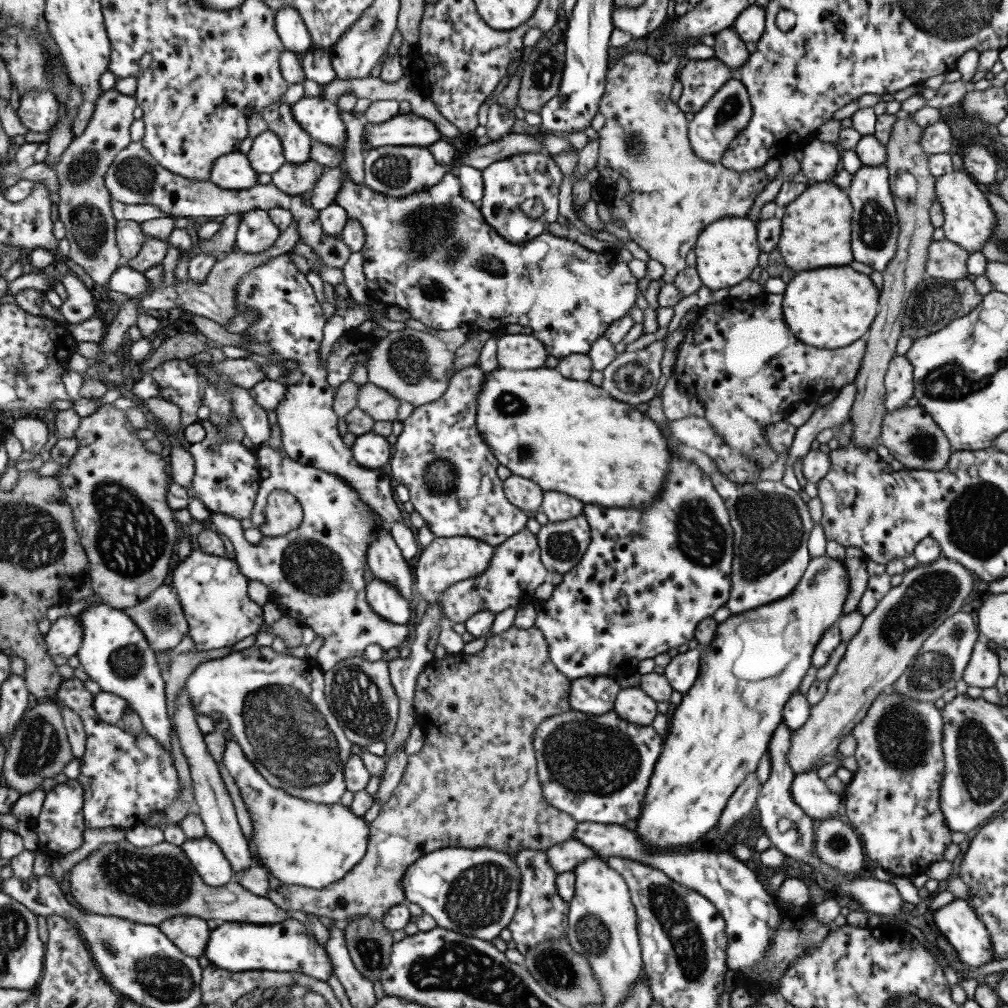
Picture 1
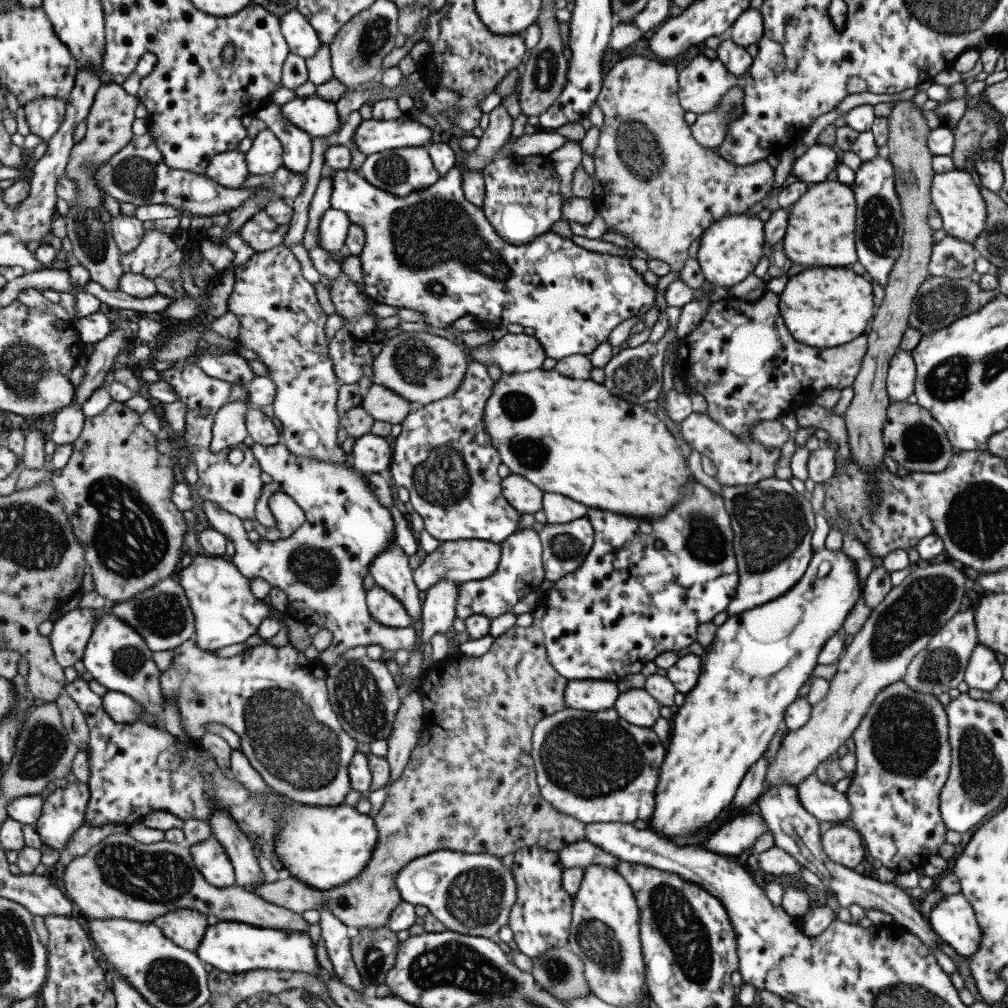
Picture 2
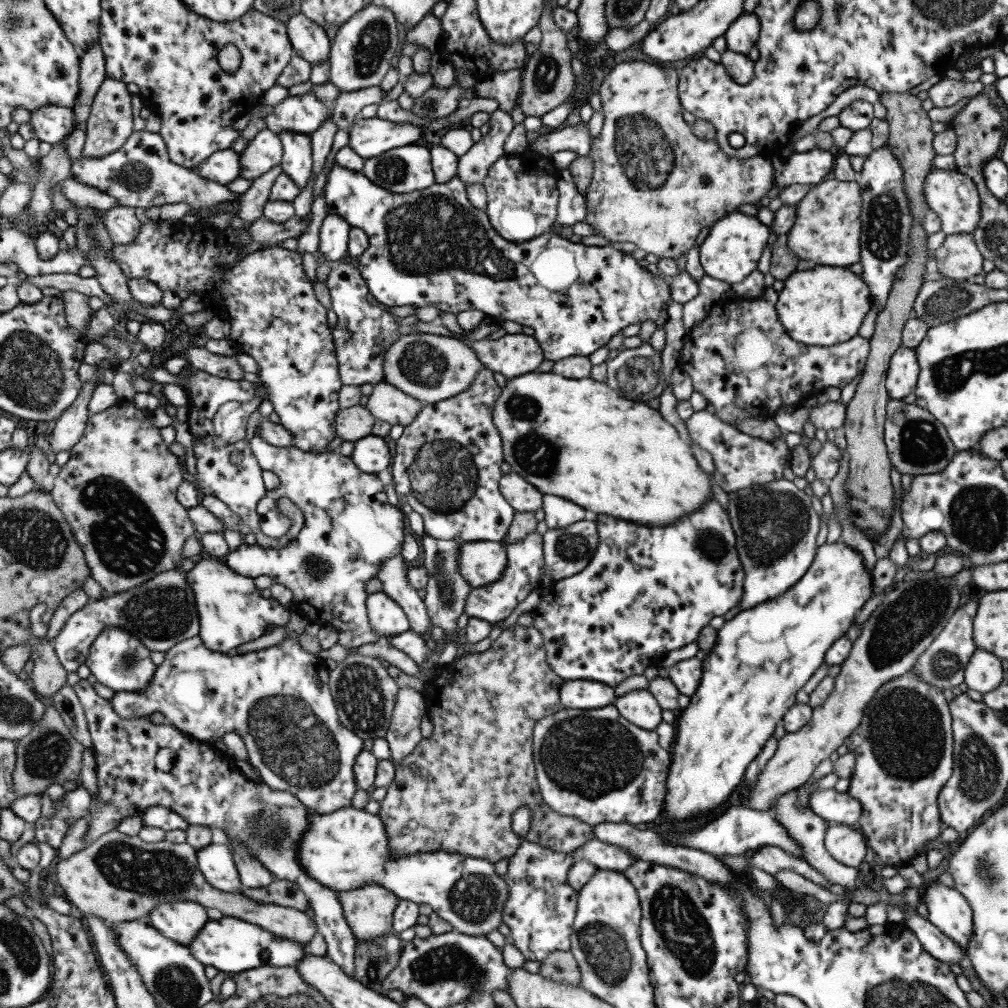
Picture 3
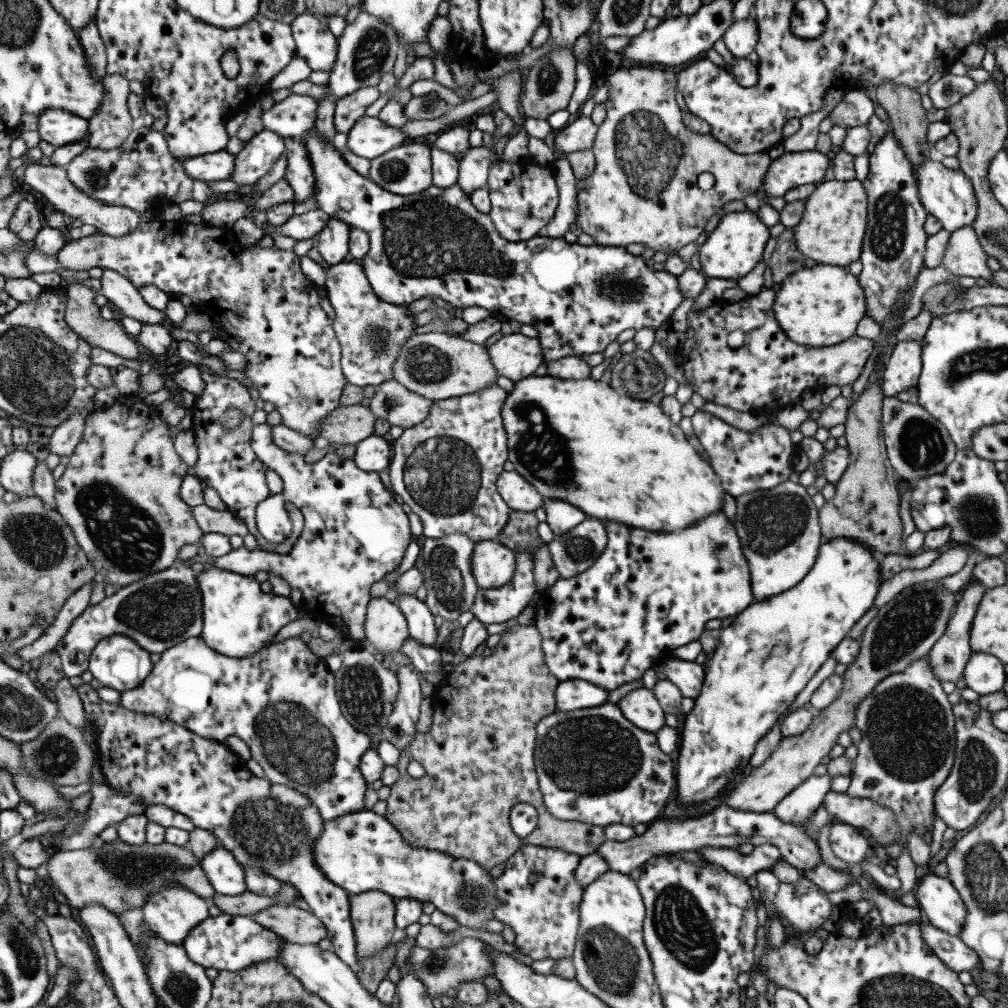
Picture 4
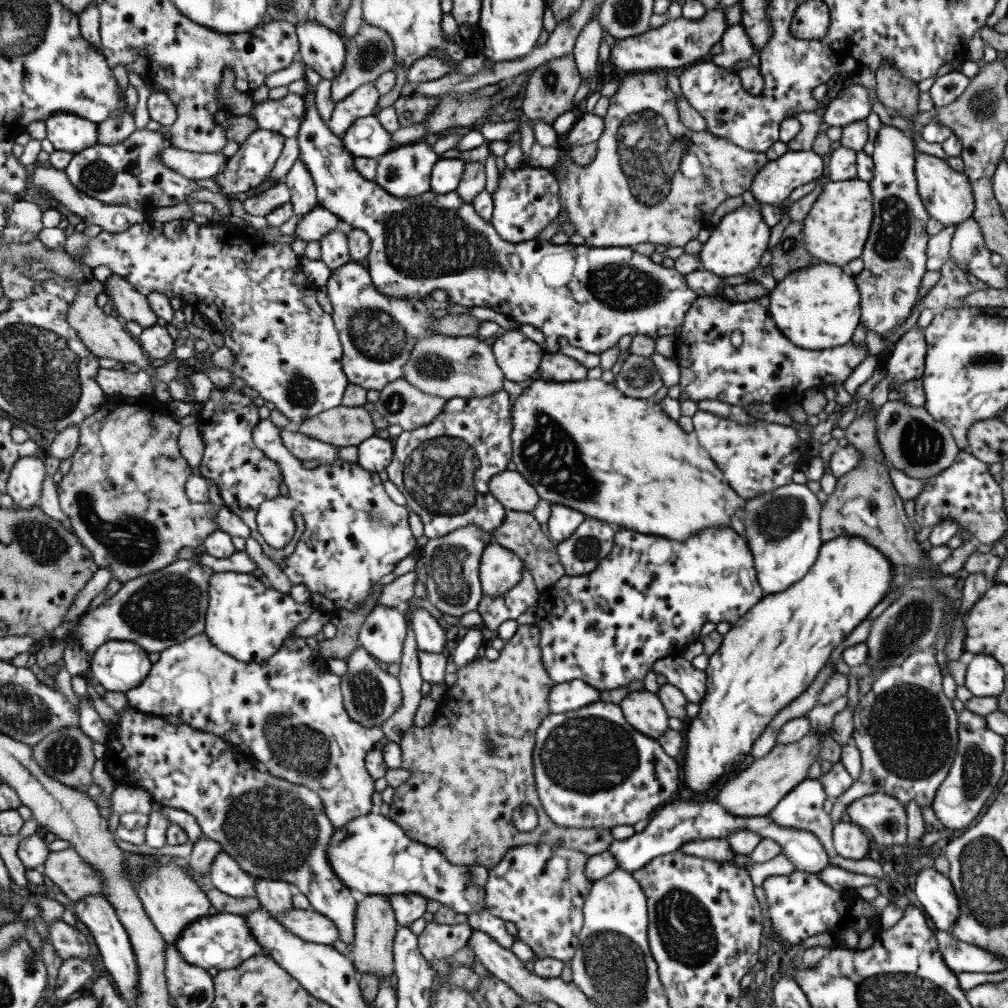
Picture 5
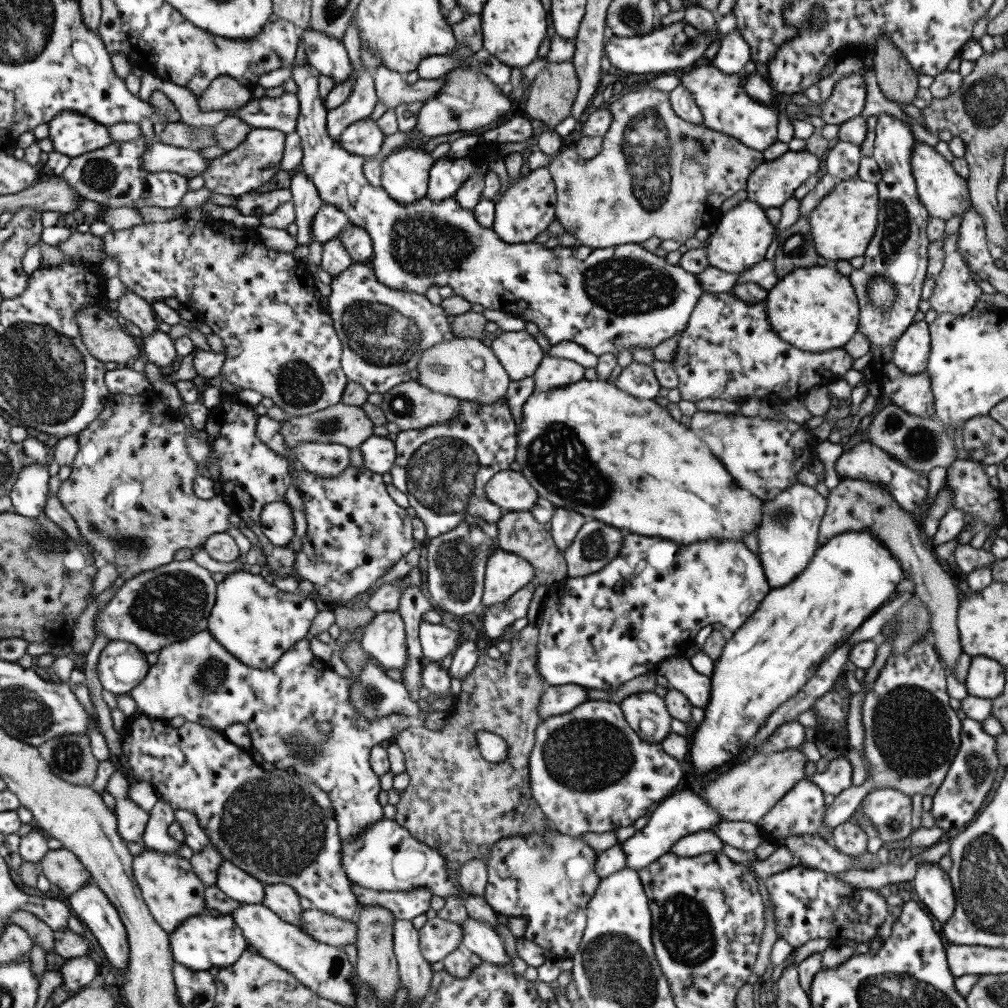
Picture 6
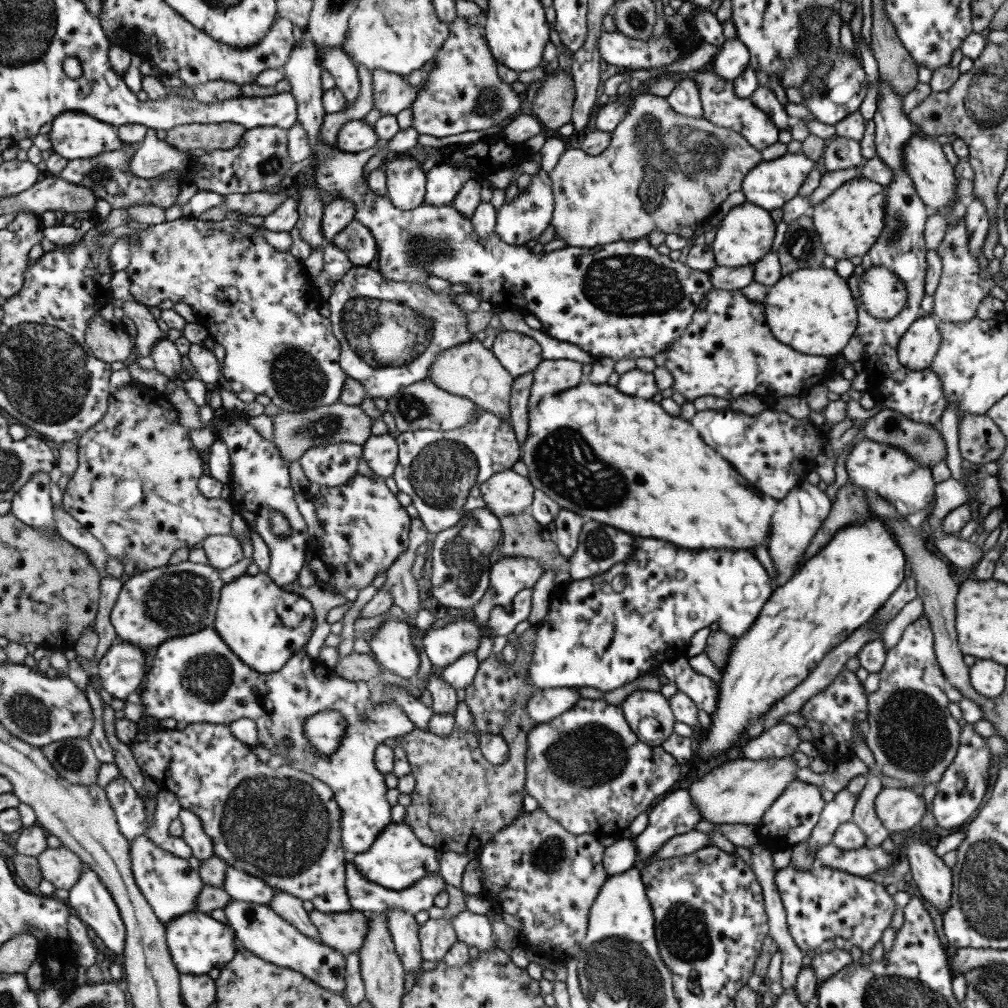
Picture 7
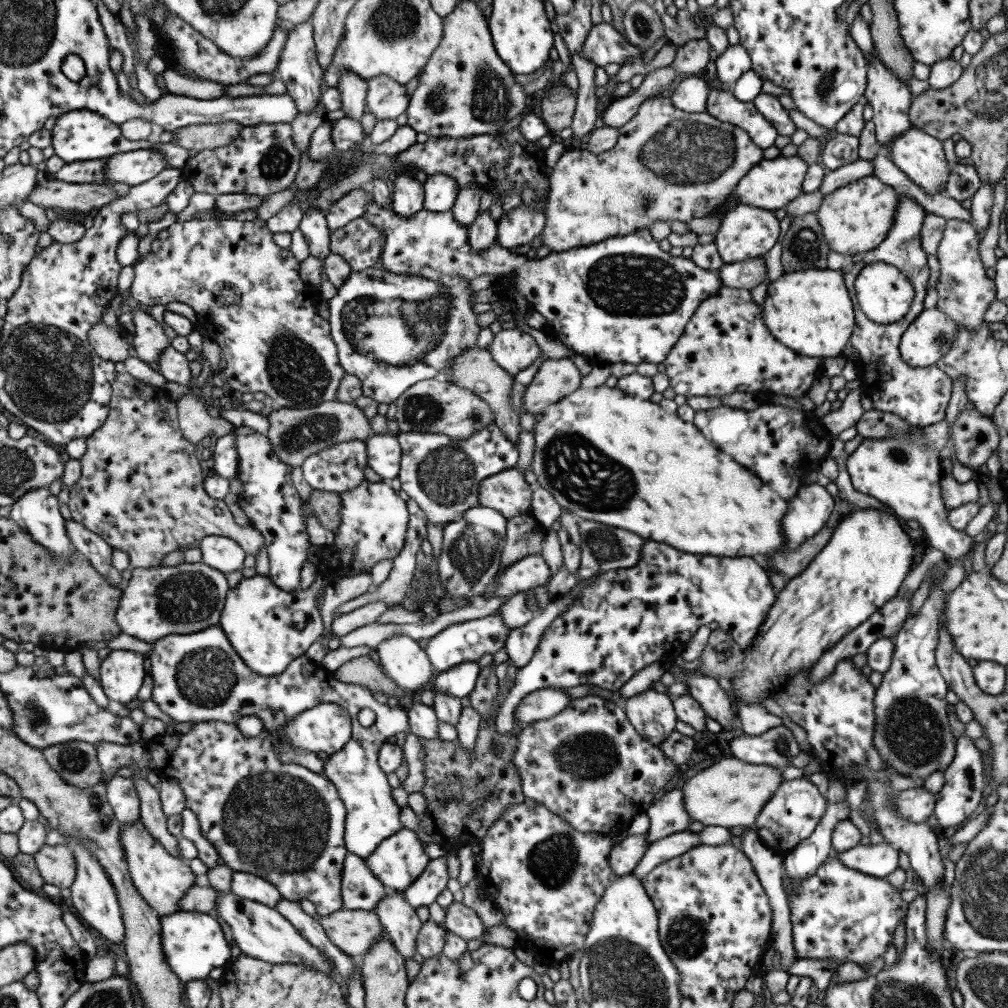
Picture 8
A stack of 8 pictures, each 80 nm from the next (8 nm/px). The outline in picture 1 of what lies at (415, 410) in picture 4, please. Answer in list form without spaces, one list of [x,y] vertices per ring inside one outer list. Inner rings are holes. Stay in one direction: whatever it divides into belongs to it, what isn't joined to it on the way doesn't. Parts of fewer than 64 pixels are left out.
[[[366,382],[358,385],[356,407],[369,415],[374,422],[390,422],[397,420],[400,401],[386,390]]]

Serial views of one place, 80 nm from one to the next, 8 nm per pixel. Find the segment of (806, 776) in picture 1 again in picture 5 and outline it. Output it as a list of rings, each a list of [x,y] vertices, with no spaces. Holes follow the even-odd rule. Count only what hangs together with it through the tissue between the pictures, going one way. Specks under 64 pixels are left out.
[[[879,793],[867,795],[855,799],[844,811],[846,820],[851,824],[860,826],[877,847],[889,847],[894,844],[902,846],[903,849],[907,848],[905,842],[905,808],[894,796]]]

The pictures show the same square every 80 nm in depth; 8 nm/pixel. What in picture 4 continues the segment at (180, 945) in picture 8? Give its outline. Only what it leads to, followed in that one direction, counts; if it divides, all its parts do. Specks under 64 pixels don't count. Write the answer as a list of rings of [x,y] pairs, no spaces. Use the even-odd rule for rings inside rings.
[[[221,912],[219,916],[215,916],[215,918],[209,916],[191,928],[191,931],[187,933],[187,937],[181,942],[181,946],[183,950],[185,950],[187,958],[189,958],[191,962],[203,966],[204,969],[214,968],[218,972],[228,971],[233,973],[235,971],[241,971],[243,968],[253,965],[255,962],[277,959],[277,957],[279,957],[281,942],[279,942],[279,938],[277,938],[272,931],[260,927],[248,916]]]

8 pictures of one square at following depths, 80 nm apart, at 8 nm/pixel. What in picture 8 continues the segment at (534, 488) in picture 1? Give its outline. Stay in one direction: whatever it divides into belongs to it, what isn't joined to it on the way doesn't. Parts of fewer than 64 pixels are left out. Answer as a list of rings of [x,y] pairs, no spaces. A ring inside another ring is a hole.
[[[516,468],[503,470],[478,484],[479,505],[496,510],[506,519],[528,513],[532,491]]]

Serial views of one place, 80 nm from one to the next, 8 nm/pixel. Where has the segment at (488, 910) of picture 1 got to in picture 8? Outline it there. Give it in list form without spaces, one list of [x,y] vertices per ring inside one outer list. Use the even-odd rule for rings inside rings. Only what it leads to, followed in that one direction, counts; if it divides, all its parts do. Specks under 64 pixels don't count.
[[[401,827],[391,836],[378,842],[373,852],[364,858],[365,866],[386,889],[402,892],[423,872],[430,861],[421,845],[416,833]]]

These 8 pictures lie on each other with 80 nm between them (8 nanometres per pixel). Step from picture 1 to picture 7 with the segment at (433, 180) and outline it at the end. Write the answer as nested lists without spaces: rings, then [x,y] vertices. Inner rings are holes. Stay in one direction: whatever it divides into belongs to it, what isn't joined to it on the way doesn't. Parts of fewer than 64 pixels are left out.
[[[408,154],[390,156],[384,171],[386,197],[397,210],[413,210],[424,201],[424,186],[426,176],[421,169],[421,163]]]

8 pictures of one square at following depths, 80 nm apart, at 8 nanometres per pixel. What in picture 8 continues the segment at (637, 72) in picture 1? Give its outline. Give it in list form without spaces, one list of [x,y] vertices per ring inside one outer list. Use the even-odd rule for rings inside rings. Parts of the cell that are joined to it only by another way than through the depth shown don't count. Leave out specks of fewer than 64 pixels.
[[[667,95],[643,99],[636,108],[634,115],[626,123],[623,123],[623,126],[618,128],[618,137],[613,148],[599,154],[593,154],[586,149],[569,148],[568,150],[564,150],[563,154],[557,159],[555,166],[553,166],[548,176],[548,201],[544,210],[545,224],[542,232],[540,232],[543,238],[541,246],[548,246],[551,251],[564,251],[579,246],[589,246],[606,240],[610,236],[631,234],[636,230],[648,228],[655,221],[669,222],[676,220],[688,223],[694,218],[705,217],[709,214],[709,211],[713,211],[718,204],[726,200],[729,194],[732,194],[739,179],[743,178],[752,166],[755,166],[760,160],[764,159],[761,153],[762,149],[753,144],[753,141],[744,130],[732,124],[719,122],[719,120],[706,112],[698,112],[697,114],[694,112],[683,112],[671,104]]]

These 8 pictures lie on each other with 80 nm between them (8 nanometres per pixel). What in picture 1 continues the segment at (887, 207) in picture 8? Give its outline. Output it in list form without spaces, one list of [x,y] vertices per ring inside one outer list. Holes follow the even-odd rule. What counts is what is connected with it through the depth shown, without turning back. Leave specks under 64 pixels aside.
[[[831,180],[811,183],[784,207],[779,210],[781,232],[776,249],[780,252],[785,266],[797,272],[797,270],[811,270],[811,268],[848,265],[853,260],[850,249],[852,209],[846,190],[839,188]]]

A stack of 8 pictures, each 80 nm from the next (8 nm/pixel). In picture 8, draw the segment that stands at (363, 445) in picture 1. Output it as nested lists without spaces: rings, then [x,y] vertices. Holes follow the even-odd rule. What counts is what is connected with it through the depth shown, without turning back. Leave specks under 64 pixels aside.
[[[388,433],[371,436],[365,443],[367,467],[381,480],[390,482],[398,476],[400,447],[396,438]]]

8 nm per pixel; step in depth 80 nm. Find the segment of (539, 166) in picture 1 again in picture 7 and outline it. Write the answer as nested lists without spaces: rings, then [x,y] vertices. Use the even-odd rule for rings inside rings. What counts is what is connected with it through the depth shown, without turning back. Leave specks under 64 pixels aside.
[[[537,171],[531,175],[530,184],[523,191],[519,191],[509,203],[503,203],[496,212],[493,235],[508,245],[523,245],[528,240],[538,237],[551,221],[554,207],[552,186],[548,173]]]

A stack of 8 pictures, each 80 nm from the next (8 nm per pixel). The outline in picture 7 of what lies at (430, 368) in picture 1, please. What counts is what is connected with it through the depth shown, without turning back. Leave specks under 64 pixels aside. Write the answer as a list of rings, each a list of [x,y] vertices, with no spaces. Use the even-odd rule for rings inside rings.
[[[477,339],[459,343],[445,349],[441,354],[437,353],[430,362],[427,376],[441,390],[468,398],[477,404],[479,409],[497,416],[499,422],[510,422],[507,401],[514,378],[501,366],[495,355],[484,348]]]

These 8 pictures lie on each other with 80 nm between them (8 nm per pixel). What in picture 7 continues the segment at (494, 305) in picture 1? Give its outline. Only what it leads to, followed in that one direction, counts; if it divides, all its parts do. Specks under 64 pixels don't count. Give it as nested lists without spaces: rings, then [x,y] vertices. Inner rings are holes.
[[[298,29],[295,33],[296,38],[294,41],[294,47],[292,48],[291,54],[287,57],[288,61],[285,62],[285,65],[280,69],[281,72],[283,72],[283,80],[285,79],[289,82],[291,96],[294,96],[294,101],[296,102],[296,122],[299,122],[303,127],[303,130],[306,130],[306,137],[308,145],[310,146],[310,154],[313,154],[313,162],[315,162],[315,167],[312,171],[313,182],[315,182],[317,188],[320,188],[325,192],[336,192],[338,198],[346,198],[353,203],[353,209],[355,209],[353,219],[359,221],[363,226],[366,226],[374,238],[377,254],[373,267],[382,274],[383,278],[393,282],[425,282],[427,276],[437,276],[437,278],[447,280],[450,284],[464,284],[467,286],[468,293],[471,294],[471,296],[480,297],[480,300],[487,302],[487,304],[490,304],[491,306],[496,305],[499,310],[505,311],[515,309],[521,315],[531,314],[531,316],[535,316],[535,318],[541,322],[540,331],[545,334],[545,336],[559,342],[578,346],[583,352],[590,354],[594,358],[607,357],[613,359],[614,362],[621,358],[634,360],[634,358],[639,358],[640,356],[653,358],[654,354],[657,354],[657,352],[663,350],[667,346],[669,348],[670,344],[674,343],[675,340],[681,336],[681,333],[689,324],[691,315],[694,313],[697,305],[702,301],[703,295],[707,291],[713,289],[710,283],[710,278],[706,271],[693,270],[685,263],[679,263],[677,260],[673,261],[669,259],[667,255],[657,253],[655,247],[650,245],[646,237],[636,238],[635,240],[610,242],[603,246],[594,246],[593,248],[564,246],[560,249],[546,253],[543,251],[540,253],[533,253],[531,249],[525,247],[525,244],[519,246],[508,245],[505,244],[505,242],[501,242],[501,239],[495,235],[489,235],[485,238],[478,237],[473,230],[471,221],[465,218],[463,214],[459,214],[459,212],[453,208],[454,206],[452,204],[429,206],[423,201],[413,210],[397,210],[386,196],[376,195],[367,186],[366,179],[363,177],[363,166],[365,166],[365,162],[367,162],[368,158],[375,154],[375,151],[377,152],[379,148],[385,145],[386,141],[378,141],[373,148],[352,154],[343,152],[334,145],[326,145],[319,140],[318,132],[320,132],[320,126],[323,117],[326,114],[322,107],[322,94],[324,91],[321,90],[320,87],[320,75],[322,69],[320,63],[316,59],[316,51],[315,47],[313,47],[313,42],[311,42],[307,36],[304,36],[303,30]]]

